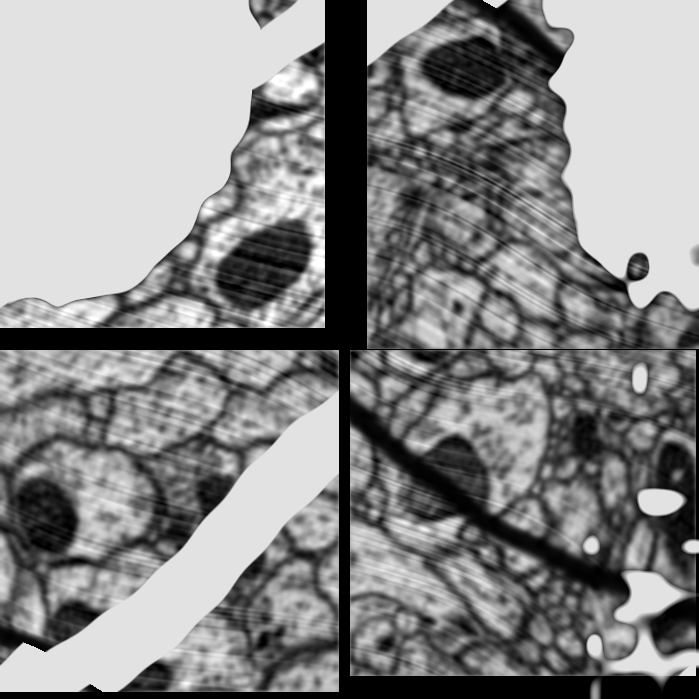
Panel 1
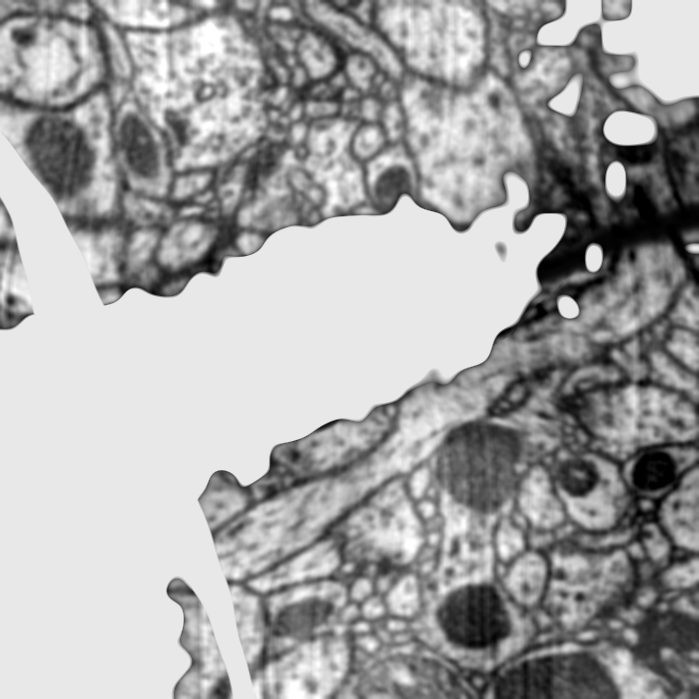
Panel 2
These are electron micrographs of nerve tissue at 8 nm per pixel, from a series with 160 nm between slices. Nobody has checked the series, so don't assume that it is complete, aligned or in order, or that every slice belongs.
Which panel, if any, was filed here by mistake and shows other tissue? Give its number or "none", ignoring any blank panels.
none

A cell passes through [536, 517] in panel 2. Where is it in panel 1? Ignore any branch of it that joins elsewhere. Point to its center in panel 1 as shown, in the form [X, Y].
[525, 277]

